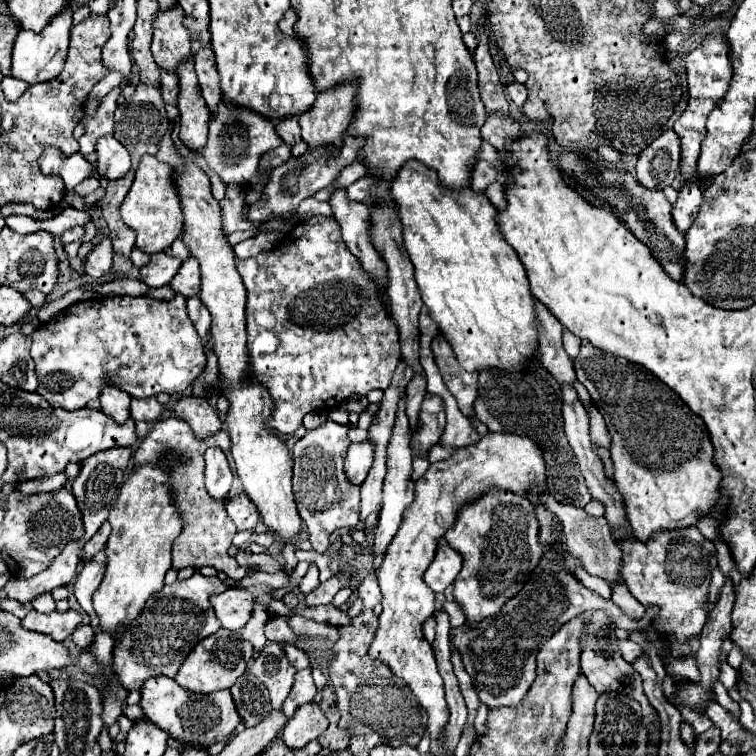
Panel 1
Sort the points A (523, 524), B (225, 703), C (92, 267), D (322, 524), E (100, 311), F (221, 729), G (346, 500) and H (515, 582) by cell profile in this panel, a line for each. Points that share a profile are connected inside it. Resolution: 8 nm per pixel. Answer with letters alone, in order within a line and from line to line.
A H
B F
C
D G
E

